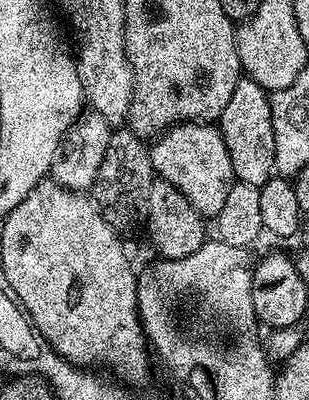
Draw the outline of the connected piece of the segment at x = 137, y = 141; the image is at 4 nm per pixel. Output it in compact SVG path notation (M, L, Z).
M121 126L110 131L107 142L107 154L103 154L103 163L99 165L99 174L95 174L95 182L91 189L92 199L98 208L105 213L106 220L122 229L144 225L147 214L147 194L151 194L151 186L155 173L149 157L150 145L142 137Z

